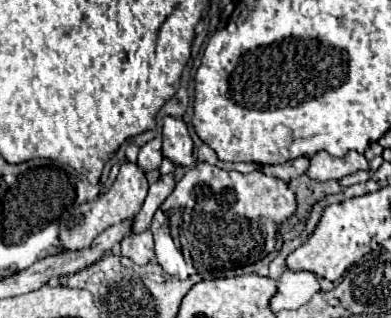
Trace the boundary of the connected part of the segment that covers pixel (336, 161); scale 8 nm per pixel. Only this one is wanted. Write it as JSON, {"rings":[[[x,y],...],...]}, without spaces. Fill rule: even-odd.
{"rings":[[[353,150],[347,152],[343,158],[329,156],[327,152],[317,152],[315,156],[309,158],[309,168],[305,174],[311,180],[325,182],[325,180],[341,180],[343,176],[349,176],[353,172],[367,170],[367,168],[369,168],[369,162],[365,160],[365,156]]]}

